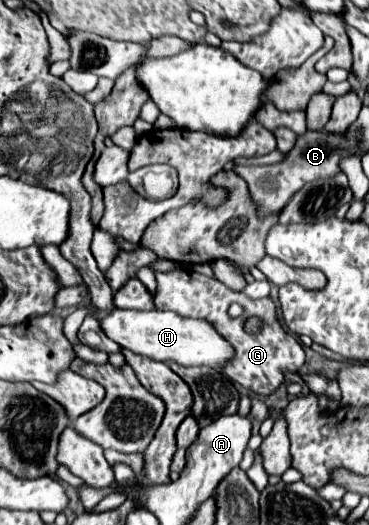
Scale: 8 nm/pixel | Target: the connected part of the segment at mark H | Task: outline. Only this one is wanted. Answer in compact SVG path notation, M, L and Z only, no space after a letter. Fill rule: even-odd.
M114 307L100 317L100 327L106 337L116 341L120 347L156 361L176 361L186 367L208 365L220 369L234 355L234 349L226 343L226 339L222 339L222 335L214 331L214 327L210 327L210 323L200 319L186 319L174 315L172 311L134 311Z

